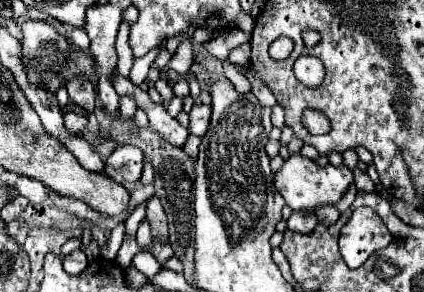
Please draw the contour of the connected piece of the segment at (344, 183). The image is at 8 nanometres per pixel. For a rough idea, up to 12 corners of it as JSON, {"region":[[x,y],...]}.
{"region":[[289,155],[275,189],[293,211],[339,203],[353,185],[347,165]]}

